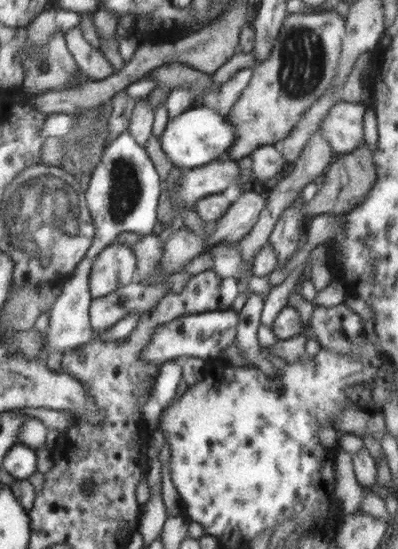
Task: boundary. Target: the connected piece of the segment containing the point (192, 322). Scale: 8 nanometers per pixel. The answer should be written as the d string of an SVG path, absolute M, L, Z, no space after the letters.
M222 310L221 312L202 312L174 318L166 325L158 326L150 338L149 345L142 349L142 359L152 365L160 365L173 358L194 356L205 360L218 356L236 337L238 312Z

